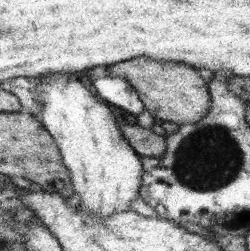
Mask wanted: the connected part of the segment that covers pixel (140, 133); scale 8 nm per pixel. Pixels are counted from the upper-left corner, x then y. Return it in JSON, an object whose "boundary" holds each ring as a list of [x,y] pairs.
{"boundary":[[[118,124],[118,126],[121,128],[123,138],[127,139],[137,154],[143,157],[162,157],[166,153],[167,140],[163,135],[157,135],[151,128],[129,126],[129,124]]]}

